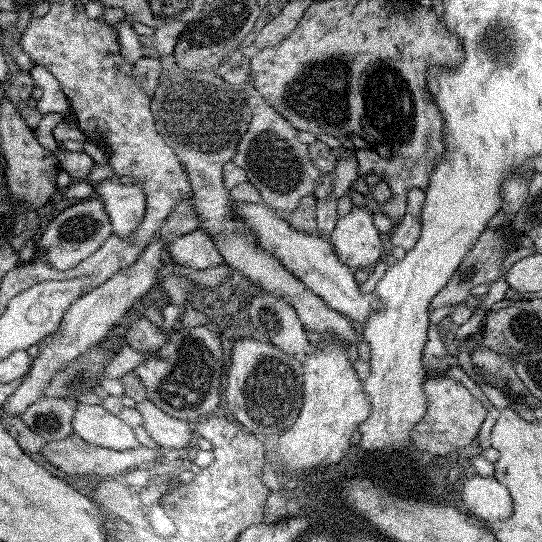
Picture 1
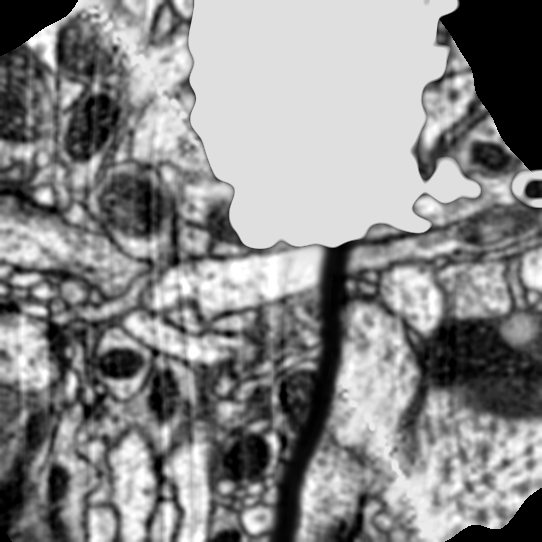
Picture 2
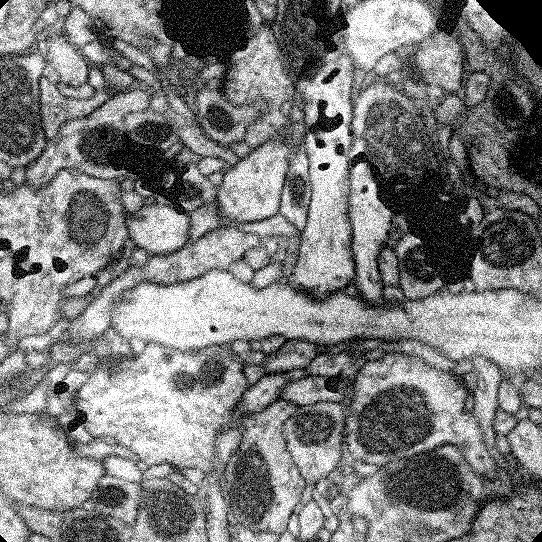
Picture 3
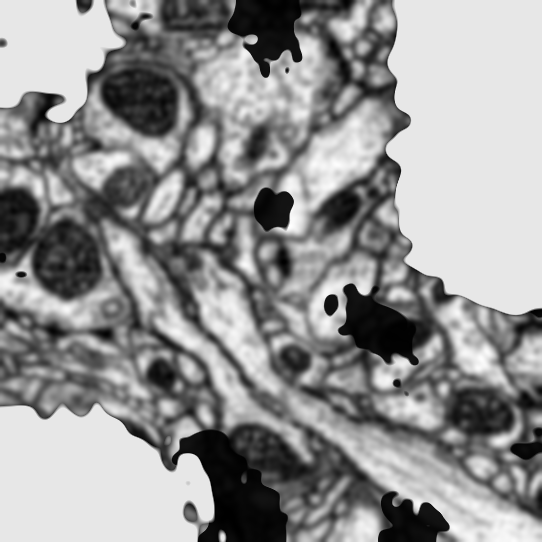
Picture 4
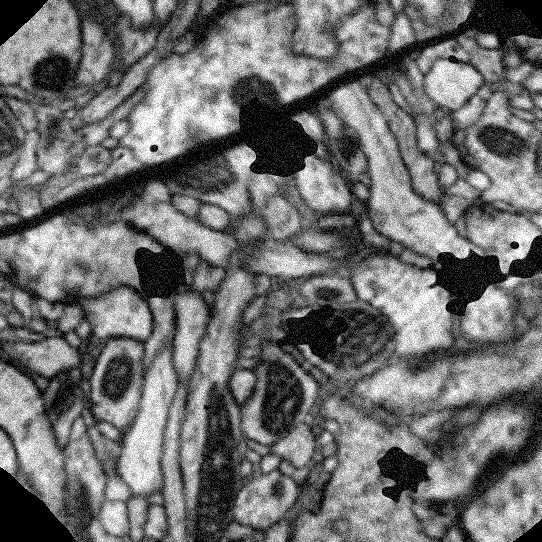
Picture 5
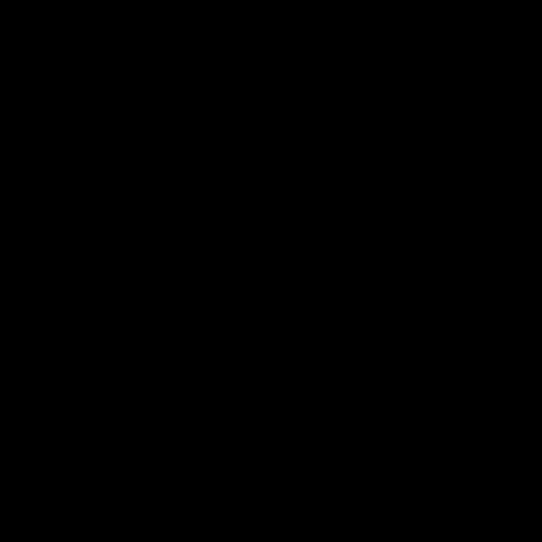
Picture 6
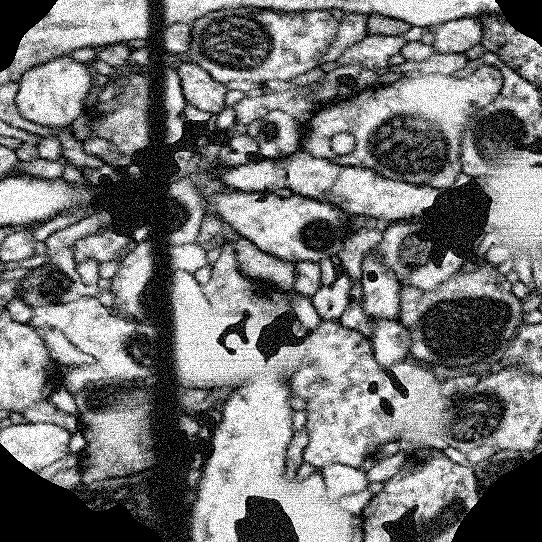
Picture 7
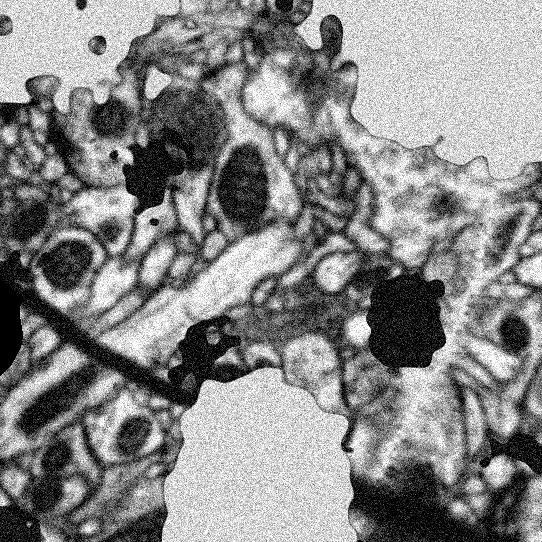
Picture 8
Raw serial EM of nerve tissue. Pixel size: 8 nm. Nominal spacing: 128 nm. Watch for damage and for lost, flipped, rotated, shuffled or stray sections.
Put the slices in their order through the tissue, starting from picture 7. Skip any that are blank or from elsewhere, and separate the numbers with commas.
7, 4, 3, 8, 5, 1, 2

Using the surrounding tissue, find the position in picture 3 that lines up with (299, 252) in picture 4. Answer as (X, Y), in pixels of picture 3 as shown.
(236, 270)

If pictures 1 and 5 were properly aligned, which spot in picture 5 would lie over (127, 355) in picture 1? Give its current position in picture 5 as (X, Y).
(232, 421)

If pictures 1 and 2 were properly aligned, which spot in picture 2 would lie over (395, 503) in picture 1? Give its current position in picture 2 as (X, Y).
(488, 387)

